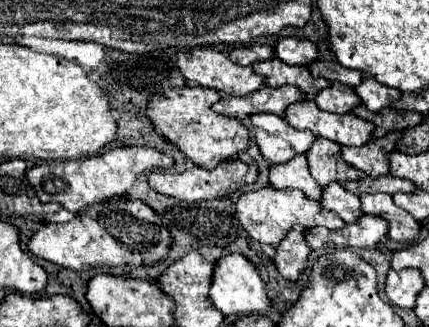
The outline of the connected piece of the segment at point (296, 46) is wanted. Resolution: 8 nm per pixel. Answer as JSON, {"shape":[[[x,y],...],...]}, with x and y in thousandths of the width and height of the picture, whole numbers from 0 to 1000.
{"shape":[[[660,113],[641,138],[641,168],[660,180],[669,199],[725,199],[730,187],[739,187],[744,156],[739,138],[716,119]]]}

